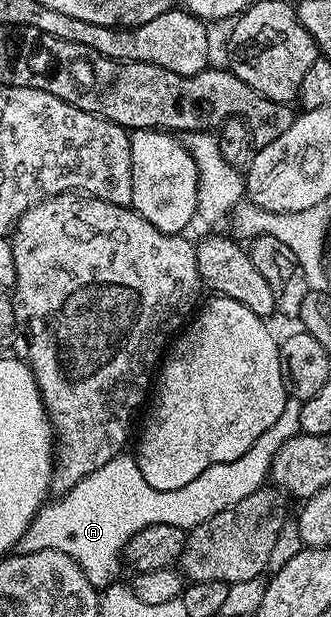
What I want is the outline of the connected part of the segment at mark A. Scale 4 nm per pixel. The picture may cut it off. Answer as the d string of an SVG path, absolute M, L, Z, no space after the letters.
M286 398L279 421L275 421L275 425L271 425L271 429L267 429L267 433L263 433L263 437L259 437L259 441L255 441L255 445L251 445L243 457L203 469L203 473L199 473L195 481L183 485L183 489L151 489L151 485L143 481L143 473L139 473L136 458L129 453L119 454L107 461L103 469L83 477L83 481L57 497L54 503L46 502L31 525L27 525L16 550L35 553L43 549L55 549L59 553L67 553L71 561L83 569L93 587L109 587L122 578L123 552L135 533L151 525L195 528L215 517L215 513L223 513L223 509L239 505L243 497L251 497L251 493L266 486L275 453L279 453L282 445L299 433L298 410L298 400Z

